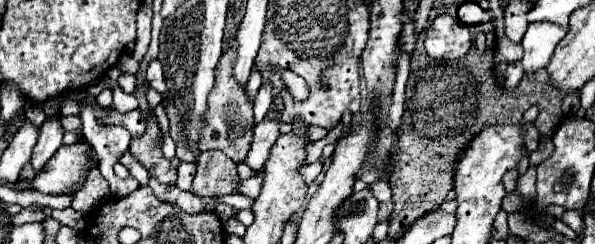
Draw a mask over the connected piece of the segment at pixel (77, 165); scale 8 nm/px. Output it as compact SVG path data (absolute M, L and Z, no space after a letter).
M86 143L62 145L58 149L58 155L54 155L54 159L46 163L46 171L42 171L42 175L36 175L26 185L26 189L54 195L76 191L86 181L86 175L94 167L94 163L96 155Z

